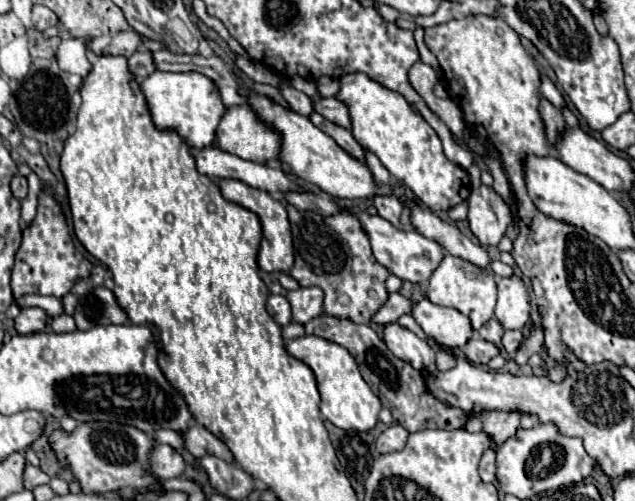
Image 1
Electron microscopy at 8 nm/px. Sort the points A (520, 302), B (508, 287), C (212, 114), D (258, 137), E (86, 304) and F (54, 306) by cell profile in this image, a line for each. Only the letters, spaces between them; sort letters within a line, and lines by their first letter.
A B
C
D
E
F

